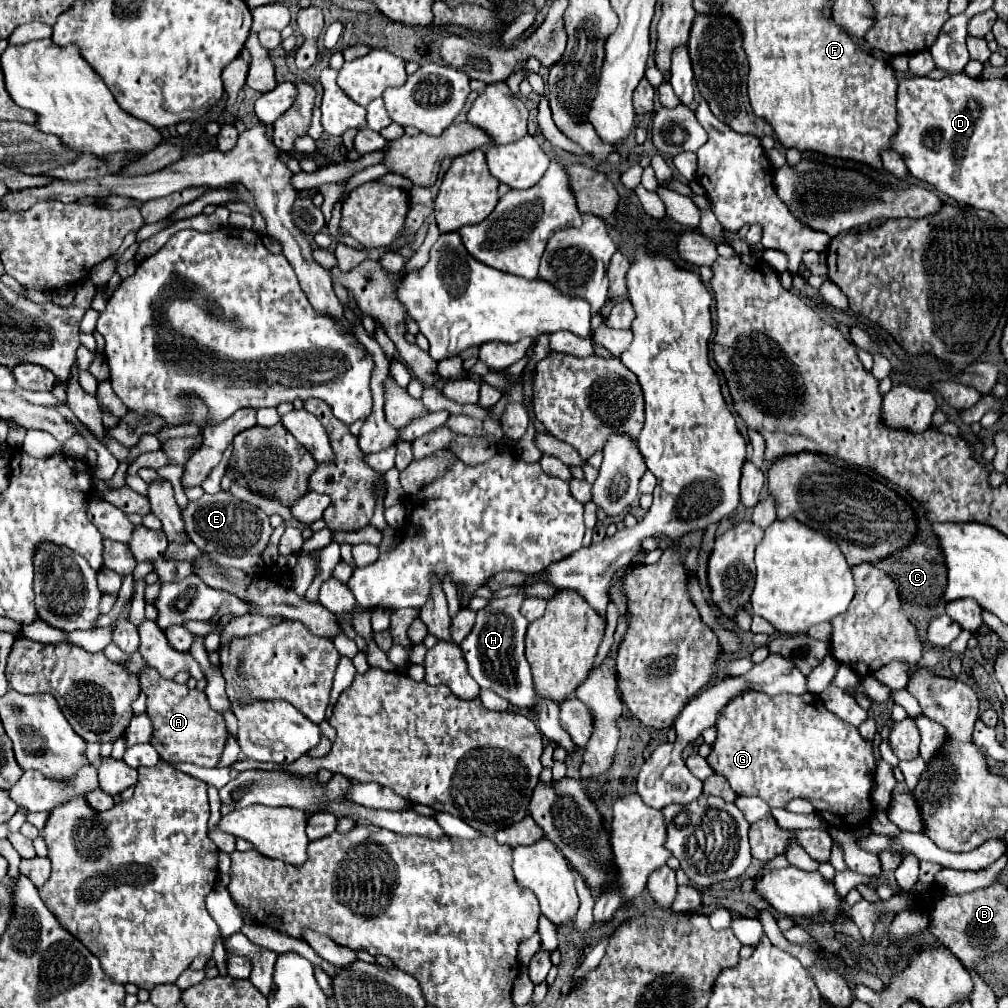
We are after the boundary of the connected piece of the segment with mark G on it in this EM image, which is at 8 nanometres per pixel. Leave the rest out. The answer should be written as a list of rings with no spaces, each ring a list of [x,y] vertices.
[[[745,691],[729,701],[717,717],[717,739],[707,763],[717,775],[723,775],[737,795],[757,795],[771,807],[785,807],[791,799],[807,799],[813,803],[817,815],[831,827],[853,831],[869,823],[873,813],[871,789],[875,777],[873,741],[859,735],[857,727],[849,727],[839,717],[825,709],[823,701],[813,695],[763,695]]]

